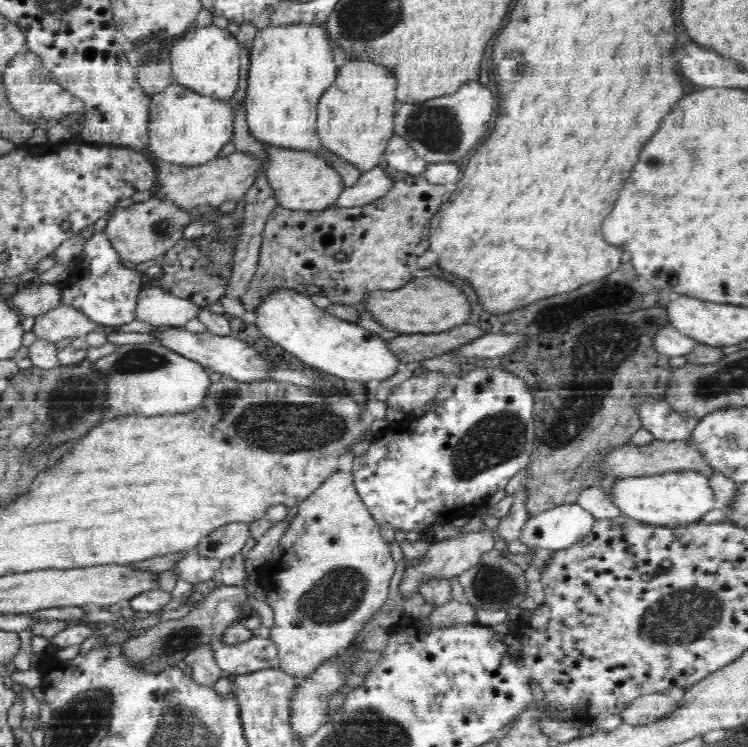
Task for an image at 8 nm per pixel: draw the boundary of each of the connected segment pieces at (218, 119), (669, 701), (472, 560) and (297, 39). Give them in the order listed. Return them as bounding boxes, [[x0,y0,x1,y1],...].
[[149,84,235,166],[621,685,685,725],[400,528,498,598],[244,22,338,150]]

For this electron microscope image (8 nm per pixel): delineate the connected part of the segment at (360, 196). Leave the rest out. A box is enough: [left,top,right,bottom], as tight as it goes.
[336,164,395,206]

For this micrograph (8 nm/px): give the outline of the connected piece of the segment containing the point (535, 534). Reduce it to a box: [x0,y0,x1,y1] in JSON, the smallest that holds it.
[519,501,596,551]

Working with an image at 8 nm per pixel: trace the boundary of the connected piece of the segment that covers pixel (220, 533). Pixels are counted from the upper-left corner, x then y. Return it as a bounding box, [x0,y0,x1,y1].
[195,521,251,559]

